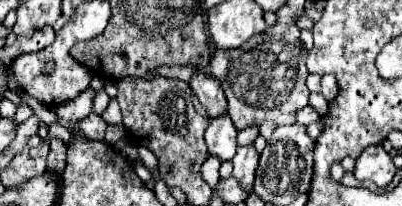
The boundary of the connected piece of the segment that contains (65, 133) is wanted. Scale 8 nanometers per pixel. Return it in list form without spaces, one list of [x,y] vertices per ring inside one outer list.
[[[51,123],[51,125],[49,125],[49,137],[53,137],[53,135],[62,139],[63,142],[68,146],[74,134],[63,127],[63,125],[55,125],[55,123]]]

